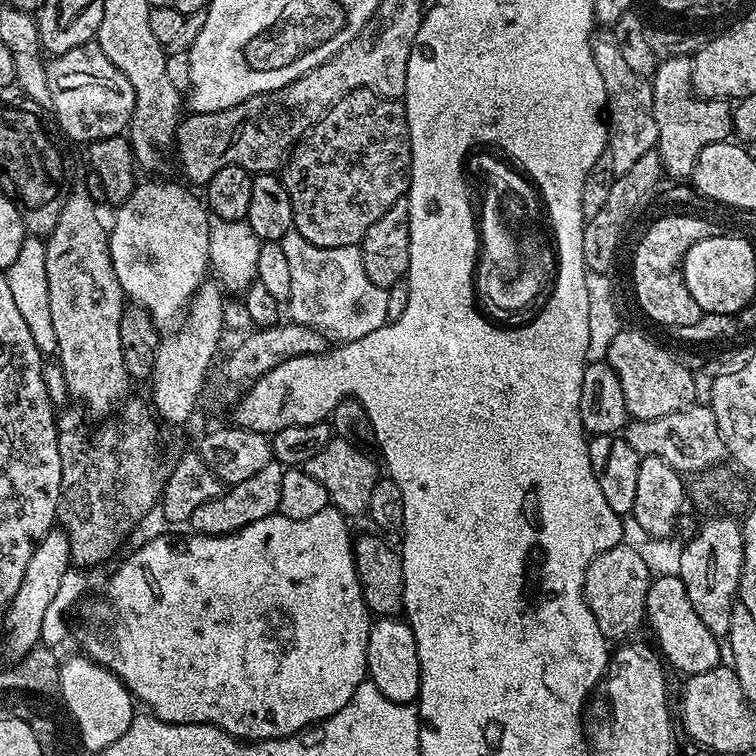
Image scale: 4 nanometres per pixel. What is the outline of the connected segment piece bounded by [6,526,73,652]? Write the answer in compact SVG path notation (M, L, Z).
M53 526L38 542L30 563L26 566L26 574L22 574L22 586L18 586L14 598L8 602L6 624L9 648L16 652L24 652L29 646L37 646L41 643L42 618L45 617L46 609L53 601L58 586L61 585L62 576L72 567L72 551L68 536L63 528Z

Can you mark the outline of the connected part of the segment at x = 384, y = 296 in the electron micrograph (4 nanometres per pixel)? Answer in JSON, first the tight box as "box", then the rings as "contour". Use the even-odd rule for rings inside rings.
{"box":[279,231,389,342],"contour":[[[290,231],[279,241],[282,250],[286,250],[286,258],[290,261],[290,278],[292,289],[286,301],[286,312],[290,315],[291,323],[301,324],[307,328],[318,330],[325,337],[333,336],[336,342],[347,342],[366,338],[374,330],[384,327],[389,323],[388,316],[388,295],[385,289],[374,286],[364,269],[362,254],[357,245],[338,246],[337,248],[319,248],[306,238],[302,238],[296,231]]]}

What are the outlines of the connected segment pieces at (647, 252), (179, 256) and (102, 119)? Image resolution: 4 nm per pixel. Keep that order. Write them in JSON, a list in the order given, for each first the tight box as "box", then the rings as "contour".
[{"box":[632,216,717,328],"contour":[[[697,216],[659,217],[644,232],[636,253],[632,256],[632,284],[636,287],[636,300],[640,308],[656,324],[664,324],[668,328],[689,326],[698,322],[702,315],[698,302],[690,298],[690,290],[684,285],[684,255],[694,242],[702,242],[702,238],[717,235],[717,225],[710,220]]]},{"box":[108,180,210,326],"contour":[[[152,180],[149,184],[137,183],[130,198],[115,209],[116,217],[113,218],[112,224],[110,220],[108,249],[114,274],[118,274],[118,282],[125,297],[135,307],[145,308],[157,326],[172,323],[175,325],[183,317],[188,301],[200,289],[210,272],[209,209],[201,197],[199,200],[191,192],[191,187],[180,184],[163,184],[160,180]]]},{"box":[47,42,134,146],"contour":[[[89,42],[78,46],[74,50],[70,50],[66,54],[57,56],[47,61],[48,77],[50,78],[50,94],[52,95],[51,111],[56,112],[56,120],[60,123],[61,128],[65,134],[72,140],[77,140],[81,146],[87,146],[92,144],[95,140],[101,140],[102,138],[110,138],[111,136],[121,135],[131,125],[132,115],[134,114],[134,86],[130,84],[130,78],[126,78],[126,74],[114,66],[114,62],[110,62],[110,58],[106,58],[106,54],[102,54],[99,44],[95,42]]]}]

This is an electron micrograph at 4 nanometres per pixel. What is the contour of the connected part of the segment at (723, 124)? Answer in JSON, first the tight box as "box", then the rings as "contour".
{"box":[651,60,733,178],"contour":[[[682,60],[665,64],[659,71],[660,74],[651,77],[651,81],[654,118],[658,122],[660,163],[667,175],[669,172],[672,176],[680,176],[676,178],[688,178],[691,177],[694,166],[698,162],[698,154],[702,154],[706,146],[714,146],[733,135],[733,109],[727,100],[701,103],[687,97],[688,64]]]}

